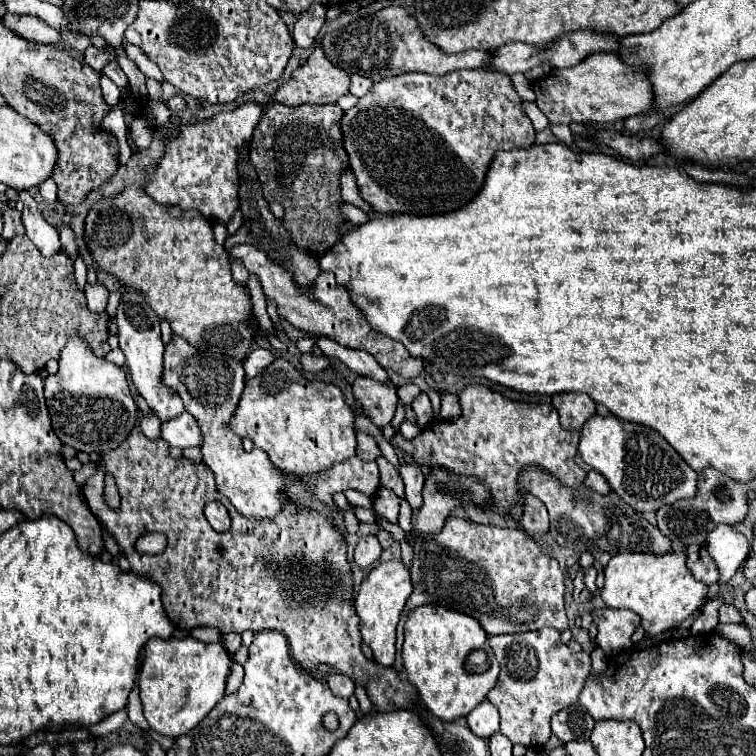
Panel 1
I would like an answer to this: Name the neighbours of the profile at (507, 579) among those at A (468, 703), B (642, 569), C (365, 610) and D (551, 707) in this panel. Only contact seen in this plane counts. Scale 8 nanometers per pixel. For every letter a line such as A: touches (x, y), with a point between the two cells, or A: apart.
A: touches (454, 610)
B: apart
C: touches (411, 585)
D: touches (526, 631)

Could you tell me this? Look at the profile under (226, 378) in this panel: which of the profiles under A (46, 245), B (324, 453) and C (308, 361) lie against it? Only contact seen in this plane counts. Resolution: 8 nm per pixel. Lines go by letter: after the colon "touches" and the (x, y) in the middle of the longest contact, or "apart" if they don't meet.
A: apart
B: touches (235, 411)
C: apart

